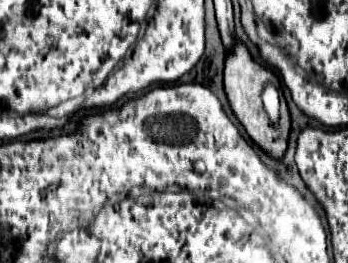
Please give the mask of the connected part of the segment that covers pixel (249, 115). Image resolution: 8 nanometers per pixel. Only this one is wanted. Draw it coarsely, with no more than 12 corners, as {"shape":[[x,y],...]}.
{"shape":[[237,42],[225,60],[225,94],[249,138],[283,160],[291,116],[281,106],[279,134],[261,102],[279,78]]}

